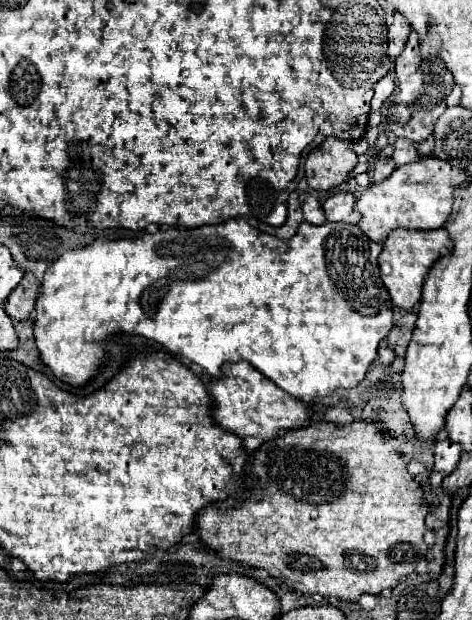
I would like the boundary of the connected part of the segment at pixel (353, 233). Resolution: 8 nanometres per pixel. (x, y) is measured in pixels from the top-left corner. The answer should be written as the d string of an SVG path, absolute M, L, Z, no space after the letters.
M231 219L231 221L219 223L219 225L203 225L197 229L169 227L169 229L157 231L153 235L143 233L137 237L117 239L117 241L97 239L97 241L93 241L93 245L89 245L85 249L75 249L75 251L63 253L63 257L59 257L55 263L51 263L47 267L43 283L41 283L41 291L37 297L37 305L35 305L33 337L35 337L37 349L39 349L41 361L53 371L53 375L57 379L61 379L73 387L85 387L107 365L105 349L101 343L105 343L115 333L125 333L125 335L145 337L149 341L163 345L173 355L187 357L189 361L197 363L211 377L221 377L223 363L241 361L241 359L249 361L255 369L259 369L265 377L269 377L273 383L277 383L283 391L287 391L289 395L293 395L297 399L309 401L313 397L325 397L325 395L333 393L335 389L357 387L363 381L369 365L375 361L379 341L393 327L393 323L391 323L391 317L393 317L391 307L393 305L391 305L391 299L389 299L385 285L381 283L381 279L377 275L379 253L381 253L379 243L369 241L357 225L343 225L343 223L323 223L323 225L301 223L297 235L291 237L289 241L261 235L259 231L249 227L243 219Z

